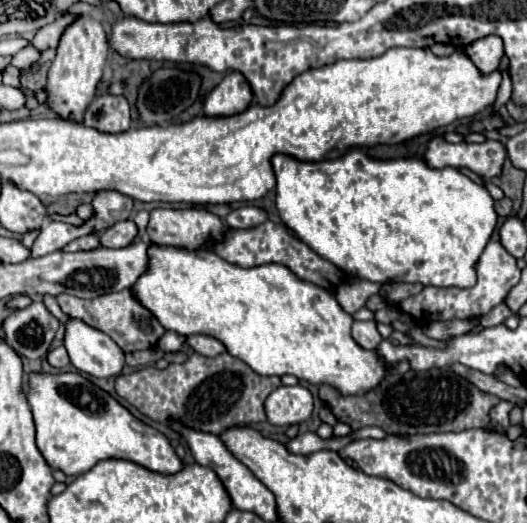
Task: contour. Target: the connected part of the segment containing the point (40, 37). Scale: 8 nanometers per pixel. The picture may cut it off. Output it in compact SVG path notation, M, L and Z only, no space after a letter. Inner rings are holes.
M64 16L64 18L58 18L56 22L52 22L50 26L44 26L42 30L36 32L34 40L32 40L32 46L40 52L48 50L48 48L56 48L58 46L58 40L64 32L64 28L74 20L76 16Z

